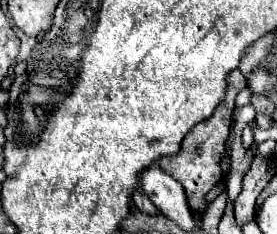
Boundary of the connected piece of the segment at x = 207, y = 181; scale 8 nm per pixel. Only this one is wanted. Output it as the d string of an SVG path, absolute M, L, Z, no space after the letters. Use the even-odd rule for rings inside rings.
M236 69L230 73L228 77L228 91L226 91L226 99L220 103L220 107L212 113L212 117L208 117L206 121L198 123L182 141L182 151L176 157L164 157L158 161L160 169L166 171L168 175L172 175L176 181L180 181L184 185L184 191L188 195L188 203L194 211L198 211L200 215L204 215L208 201L206 195L216 189L218 185L222 185L226 181L226 175L222 171L222 167L226 169L228 165L228 155L224 149L224 143L228 139L228 131L230 131L230 123L232 123L232 111L234 111L234 99L238 95L238 91L242 91L246 87L246 79L244 75ZM196 147L200 147L200 153L196 155Z

